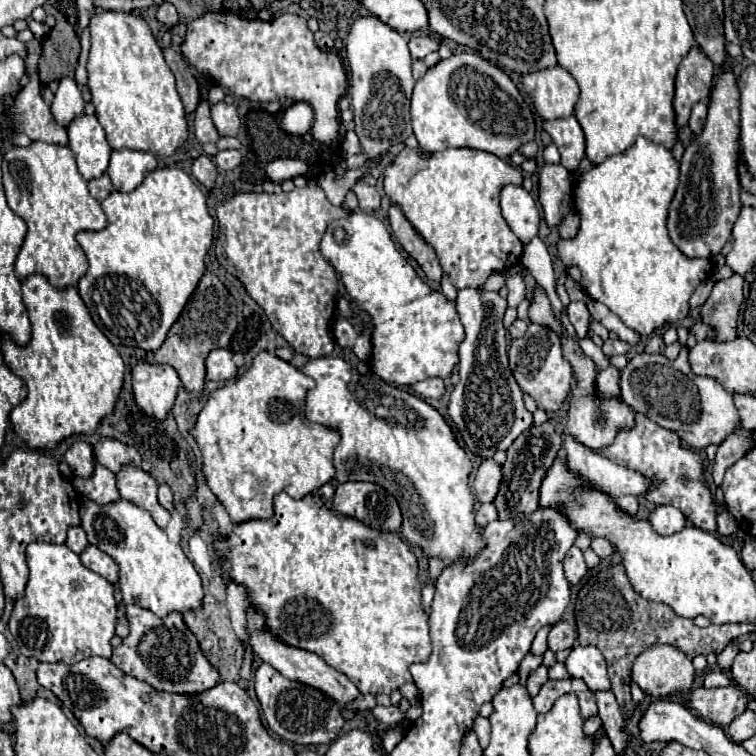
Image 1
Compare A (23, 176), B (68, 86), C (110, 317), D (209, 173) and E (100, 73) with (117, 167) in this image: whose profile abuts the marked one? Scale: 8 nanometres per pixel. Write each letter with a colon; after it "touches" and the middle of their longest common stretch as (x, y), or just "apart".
A: apart
B: apart
C: touches (139, 185)
D: apart
E: touches (138, 150)

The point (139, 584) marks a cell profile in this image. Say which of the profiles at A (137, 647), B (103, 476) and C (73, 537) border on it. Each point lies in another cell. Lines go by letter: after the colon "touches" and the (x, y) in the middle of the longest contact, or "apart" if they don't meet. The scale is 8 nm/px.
A: touches (152, 611)
B: touches (99, 503)
C: touches (85, 534)

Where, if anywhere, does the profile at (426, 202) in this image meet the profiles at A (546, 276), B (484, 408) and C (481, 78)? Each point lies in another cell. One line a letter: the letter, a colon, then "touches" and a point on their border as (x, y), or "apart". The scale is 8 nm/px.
A: touches (521, 253)
B: touches (469, 286)
C: touches (469, 147)

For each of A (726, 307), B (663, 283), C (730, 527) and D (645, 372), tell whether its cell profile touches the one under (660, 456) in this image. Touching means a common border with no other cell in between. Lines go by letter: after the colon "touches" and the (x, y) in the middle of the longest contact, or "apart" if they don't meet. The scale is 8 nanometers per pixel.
A: apart
B: apart
C: touches (715, 522)
D: touches (668, 429)

